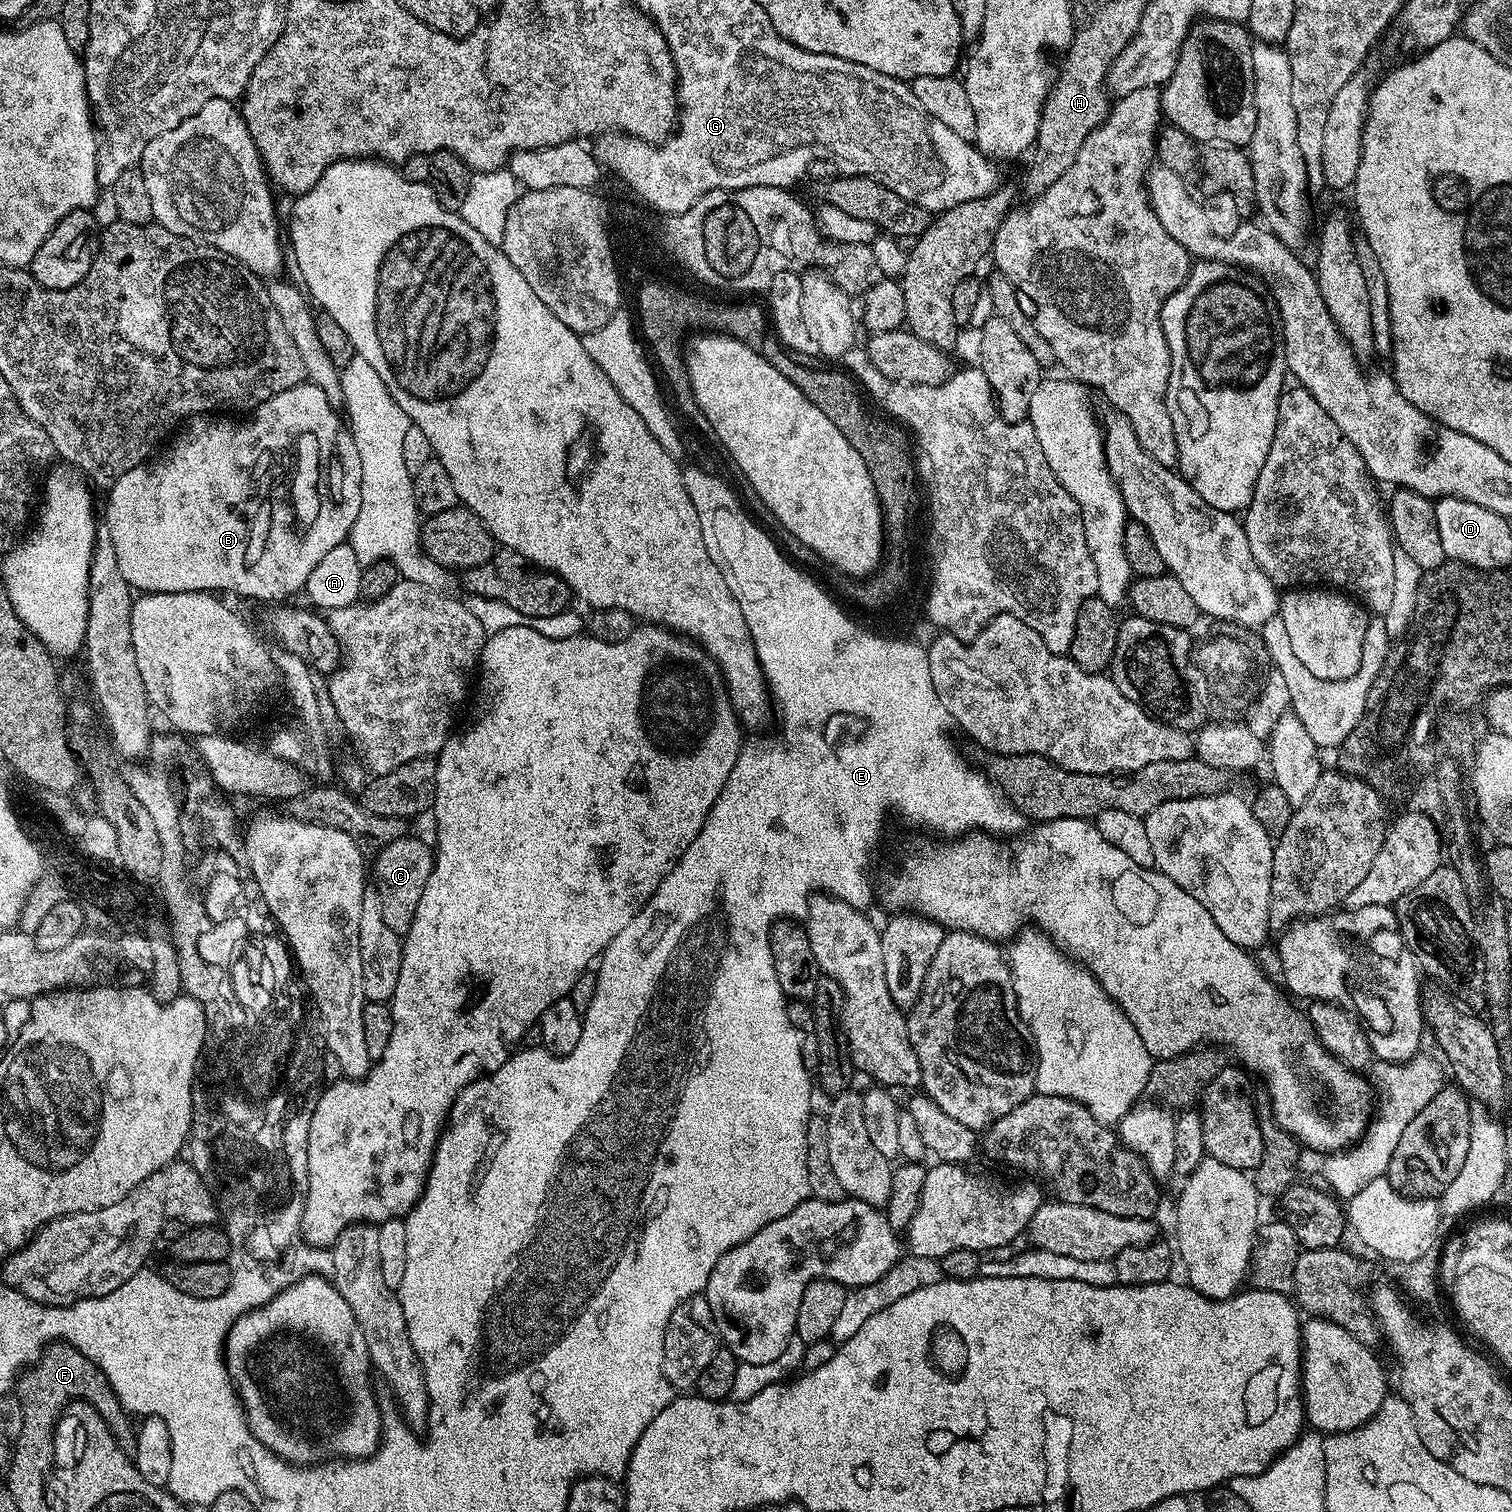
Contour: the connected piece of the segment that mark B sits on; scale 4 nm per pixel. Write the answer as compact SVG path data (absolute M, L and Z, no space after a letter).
M305 382L298 386L290 386L290 390L282 390L282 394L274 394L274 398L266 398L266 402L251 409L243 418L229 418L224 414L205 414L183 421L182 427L171 437L170 443L159 455L134 466L134 470L126 470L126 474L118 477L112 483L112 487L107 489L108 509L105 512L103 509L102 520L110 530L110 538L114 542L114 554L118 554L118 570L122 570L122 578L126 578L126 582L133 590L139 590L144 594L237 592L238 595L249 596L252 600L284 602L287 601L284 600L287 596L294 595L296 591L299 593L314 571L314 566L318 566L318 562L322 562L322 558L326 558L326 554L330 554L334 546L347 541L350 530L354 526L354 518L358 518L358 506L362 506L364 464L358 458L358 446L354 446L351 431L342 426L341 417L339 420L336 416L339 416L337 409L330 406L324 391L316 384Z

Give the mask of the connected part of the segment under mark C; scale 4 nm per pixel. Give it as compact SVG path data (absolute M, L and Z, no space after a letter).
M407 834L397 841L390 842L375 853L376 884L374 891L380 896L382 919L386 926L394 930L401 938L410 930L410 922L414 922L414 910L418 910L418 901L422 899L422 890L426 890L426 882L432 873L434 852L414 834Z

